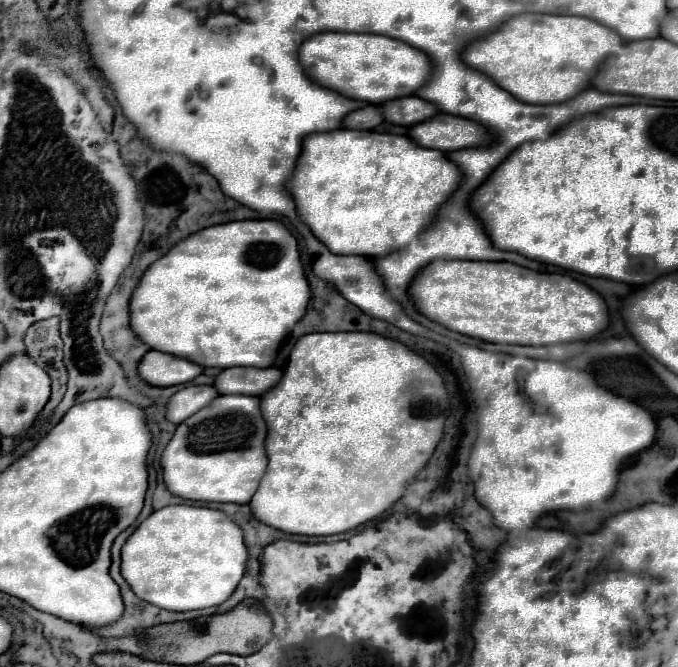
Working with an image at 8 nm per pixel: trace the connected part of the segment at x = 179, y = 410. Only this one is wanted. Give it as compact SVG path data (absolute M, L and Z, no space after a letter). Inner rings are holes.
M204 385L204 387L184 387L178 393L174 393L166 405L166 419L170 423L180 423L186 417L194 415L198 409L206 407L214 397L216 397L216 389L212 385Z

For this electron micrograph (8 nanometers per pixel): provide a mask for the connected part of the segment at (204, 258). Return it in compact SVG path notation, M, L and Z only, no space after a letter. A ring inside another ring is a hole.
M232 221L232 223L212 225L212 227L206 227L202 231L188 235L186 239L178 241L166 255L162 255L158 261L154 261L144 271L144 275L140 277L136 289L130 297L130 329L150 349L170 353L176 357L186 357L186 359L194 361L196 365L206 365L206 367L214 367L214 365L270 367L276 353L278 353L282 339L290 333L292 325L304 315L308 299L310 299L310 289L308 289L308 281L306 281L304 271L302 271L302 263L298 259L298 245L296 245L296 239L292 237L292 233L280 221Z

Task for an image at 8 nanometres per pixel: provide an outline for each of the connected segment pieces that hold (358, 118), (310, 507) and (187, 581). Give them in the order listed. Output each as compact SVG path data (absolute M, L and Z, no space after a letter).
M368 105L348 113L346 121L342 121L342 127L348 125L348 129L374 129L380 123L382 123L380 111L374 105Z
M376 333L302 335L288 359L282 381L260 397L268 421L268 467L250 501L252 515L270 527L296 535L334 535L354 529L390 509L432 457L450 413L442 377L400 341Z
M170 505L154 511L126 539L120 573L144 601L166 611L194 611L224 603L244 575L248 559L242 529L222 511Z

